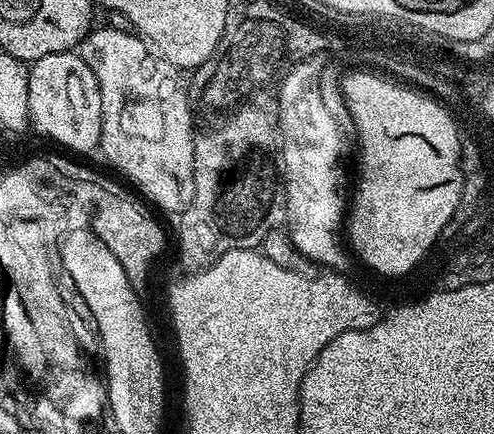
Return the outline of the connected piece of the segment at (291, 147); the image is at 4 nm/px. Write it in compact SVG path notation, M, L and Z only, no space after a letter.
M311 55L306 57L301 66L295 68L290 79L287 80L286 88L283 90L282 96L279 97L279 138L281 141L281 172L285 177L285 191L287 194L287 223L286 231L289 233L291 240L297 246L297 250L301 250L301 254L309 260L315 261L320 266L326 266L328 269L339 270L343 263L346 262L347 256L343 253L343 244L339 241L339 227L345 224L345 200L343 204L343 188L339 185L339 172L335 167L343 160L343 128L339 125L336 113L329 106L324 105L324 99L321 98L321 92L318 90L319 72L324 66L325 60L322 55Z

